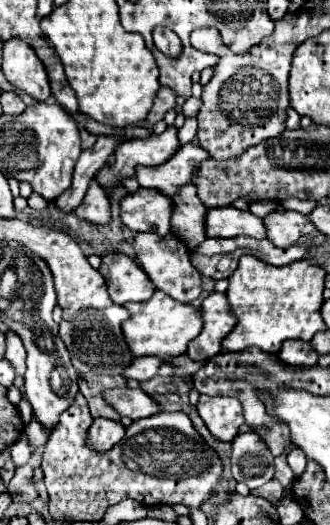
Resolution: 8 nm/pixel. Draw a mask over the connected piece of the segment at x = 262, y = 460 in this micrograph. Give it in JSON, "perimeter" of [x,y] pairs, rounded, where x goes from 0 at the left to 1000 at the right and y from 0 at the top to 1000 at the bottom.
{"perimeter":[[[724,825],[700,844],[700,901],[718,920],[779,931],[827,912],[827,867],[809,844],[773,825]]]}

